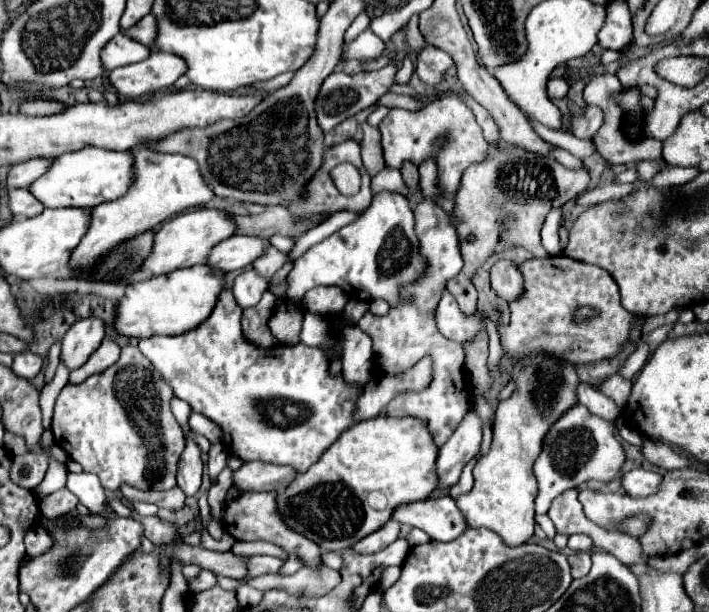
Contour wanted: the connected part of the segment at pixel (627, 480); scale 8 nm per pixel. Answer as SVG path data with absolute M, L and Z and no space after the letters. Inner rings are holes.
M633 469L621 477L621 483L631 497L647 497L659 491L661 479L663 479L661 473L647 469Z

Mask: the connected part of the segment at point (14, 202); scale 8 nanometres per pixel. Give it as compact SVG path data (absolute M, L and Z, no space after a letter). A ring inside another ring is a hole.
M13 189L13 191L9 191L9 209L13 211L13 215L17 219L21 219L21 217L35 217L45 207L41 207L41 203L37 203L37 199L33 199L31 191Z

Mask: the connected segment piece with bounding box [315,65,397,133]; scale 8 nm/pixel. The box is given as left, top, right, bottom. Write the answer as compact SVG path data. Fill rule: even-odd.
M387 65L379 71L361 71L355 75L347 75L347 73L331 73L319 91L319 97L315 101L315 111L317 111L317 121L321 125L321 129L325 133L333 131L341 121L345 121L347 117L375 105L375 101L385 95L393 85L395 85L395 75L397 75L397 67L395 65Z

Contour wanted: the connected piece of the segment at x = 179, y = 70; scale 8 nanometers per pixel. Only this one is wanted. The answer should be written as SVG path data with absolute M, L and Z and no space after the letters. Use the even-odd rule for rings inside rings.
M155 51L145 61L113 69L109 81L125 99L141 99L169 89L181 75L185 75L185 61L179 55Z

